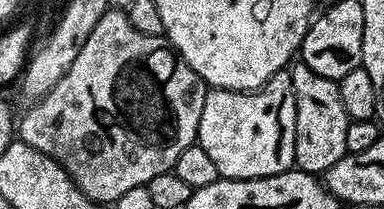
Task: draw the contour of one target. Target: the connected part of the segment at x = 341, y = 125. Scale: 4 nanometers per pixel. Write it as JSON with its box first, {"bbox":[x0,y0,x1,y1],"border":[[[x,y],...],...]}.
{"bbox":[289,60,349,176],"border":[[[301,60],[290,67],[289,73],[293,80],[293,96],[297,108],[295,166],[306,174],[322,176],[329,168],[333,168],[333,164],[337,164],[337,160],[347,155],[345,132],[349,119],[345,106],[341,104],[339,83],[325,76],[317,76],[317,72],[313,72],[313,68]]]}

